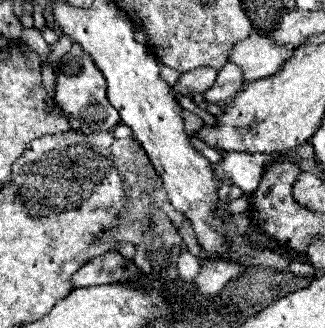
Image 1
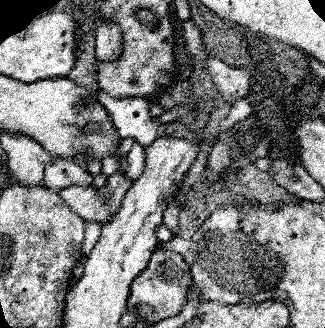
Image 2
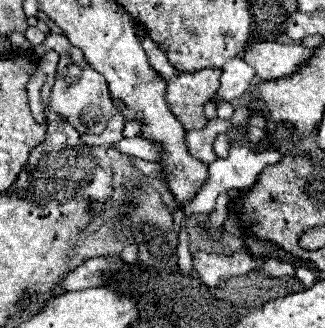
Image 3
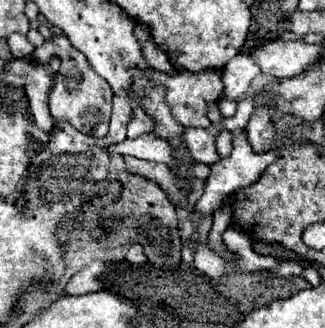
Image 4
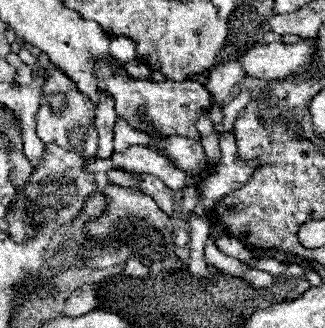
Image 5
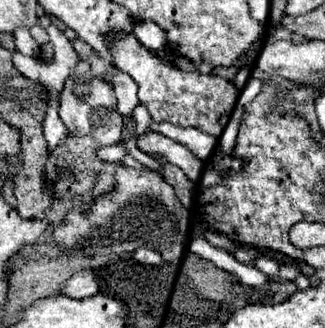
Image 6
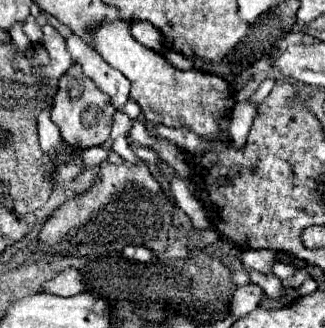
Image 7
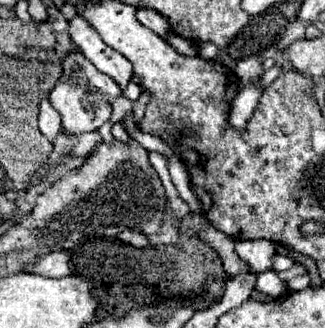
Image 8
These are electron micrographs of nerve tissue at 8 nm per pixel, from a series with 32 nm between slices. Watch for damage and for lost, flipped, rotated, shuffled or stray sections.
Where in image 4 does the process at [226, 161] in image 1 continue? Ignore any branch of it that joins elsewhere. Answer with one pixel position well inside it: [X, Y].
[244, 166]

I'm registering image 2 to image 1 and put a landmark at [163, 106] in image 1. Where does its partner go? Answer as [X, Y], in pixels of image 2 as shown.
[122, 217]

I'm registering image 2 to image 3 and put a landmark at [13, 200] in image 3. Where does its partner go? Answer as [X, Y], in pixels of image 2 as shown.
[284, 290]

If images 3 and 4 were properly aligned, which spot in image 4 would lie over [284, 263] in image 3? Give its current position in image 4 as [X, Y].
[289, 261]

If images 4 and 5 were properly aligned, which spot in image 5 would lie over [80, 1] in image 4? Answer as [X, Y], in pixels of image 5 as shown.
[57, 21]

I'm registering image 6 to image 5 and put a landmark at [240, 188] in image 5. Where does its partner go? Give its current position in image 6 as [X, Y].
[232, 181]

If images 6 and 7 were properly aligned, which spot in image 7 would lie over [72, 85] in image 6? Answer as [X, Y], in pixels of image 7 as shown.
[65, 83]

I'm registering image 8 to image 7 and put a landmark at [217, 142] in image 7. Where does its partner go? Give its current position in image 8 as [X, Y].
[216, 130]

